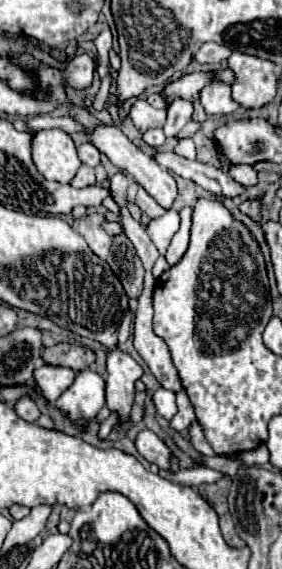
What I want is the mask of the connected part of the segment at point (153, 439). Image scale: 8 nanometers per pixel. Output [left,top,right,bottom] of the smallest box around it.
[136,429,172,469]

